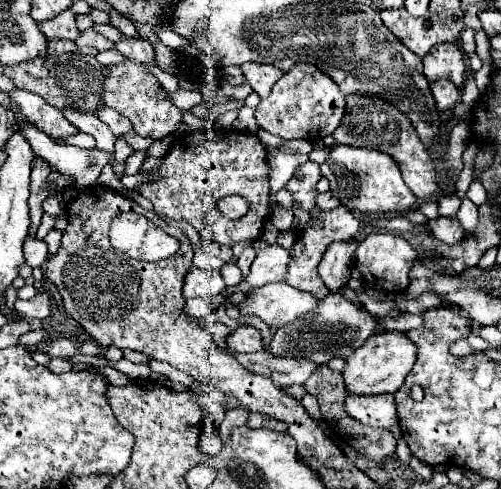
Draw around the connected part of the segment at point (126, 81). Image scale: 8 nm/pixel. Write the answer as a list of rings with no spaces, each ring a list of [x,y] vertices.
[[[131,61],[121,65],[109,65],[103,97],[105,97],[105,105],[125,115],[133,123],[135,133],[141,137],[163,139],[165,135],[173,133],[181,123],[181,109],[177,109],[165,95],[159,93],[159,81],[155,79],[155,75],[147,71],[145,65],[137,65]]]

